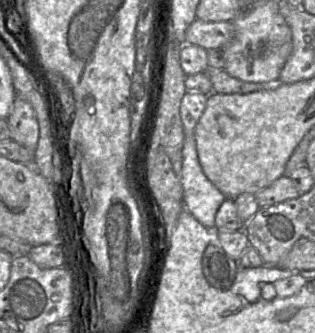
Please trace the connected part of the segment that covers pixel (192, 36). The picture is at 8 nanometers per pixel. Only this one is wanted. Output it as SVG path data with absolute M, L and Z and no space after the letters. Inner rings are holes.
M196 18L185 33L185 43L206 50L223 48L233 39L234 32L232 21L205 22Z

